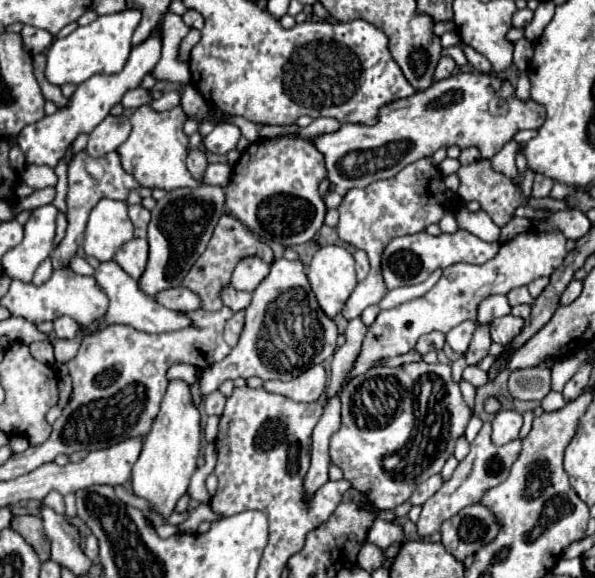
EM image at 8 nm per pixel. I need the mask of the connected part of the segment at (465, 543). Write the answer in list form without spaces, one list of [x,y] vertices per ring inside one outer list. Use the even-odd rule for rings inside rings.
[[[473,503],[447,519],[441,527],[445,549],[457,559],[477,553],[485,543],[495,539],[499,525],[493,513],[481,503]]]

